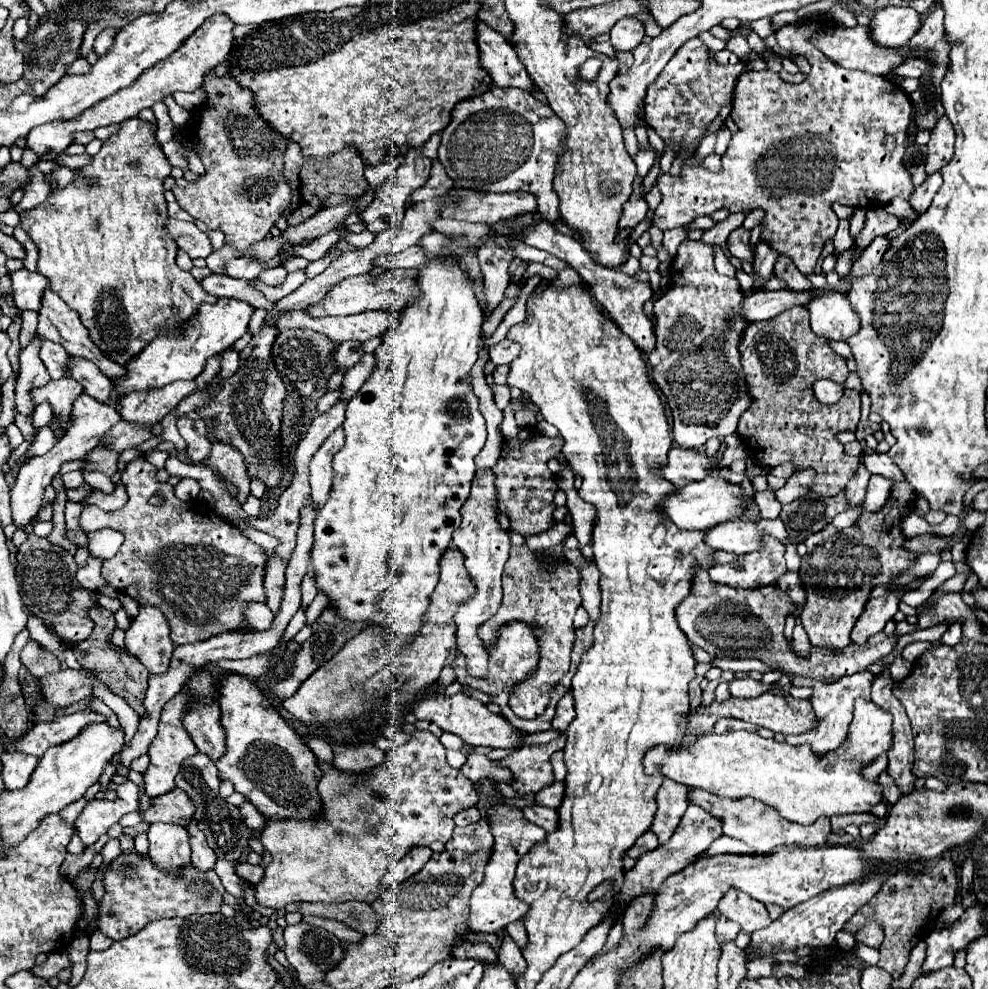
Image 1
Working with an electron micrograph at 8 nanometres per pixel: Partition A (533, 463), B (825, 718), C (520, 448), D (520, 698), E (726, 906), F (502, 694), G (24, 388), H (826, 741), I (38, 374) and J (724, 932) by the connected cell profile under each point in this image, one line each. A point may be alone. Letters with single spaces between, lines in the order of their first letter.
A C
B H
D
E
F
G I
J

